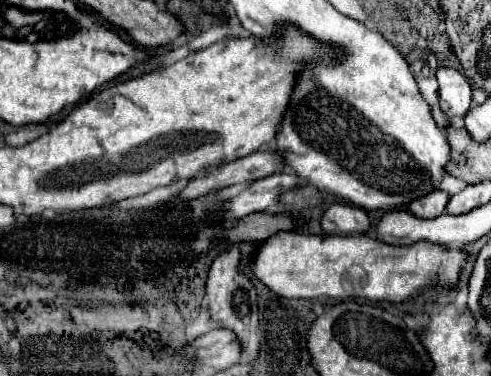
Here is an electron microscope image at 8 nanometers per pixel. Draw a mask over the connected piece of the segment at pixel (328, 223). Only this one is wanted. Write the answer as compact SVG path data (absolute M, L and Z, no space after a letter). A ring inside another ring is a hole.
M335 202L325 208L321 216L321 228L323 232L367 232L371 228L369 216L363 208L357 208L353 204Z

